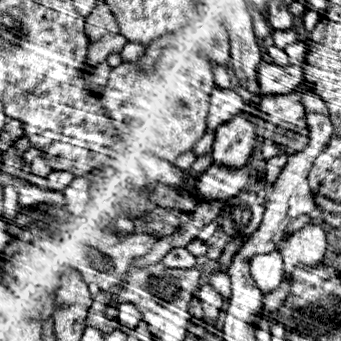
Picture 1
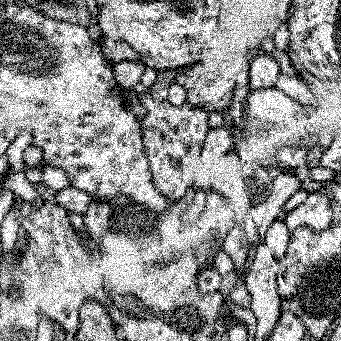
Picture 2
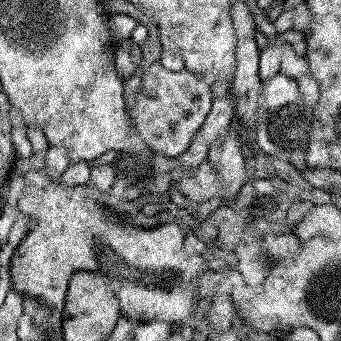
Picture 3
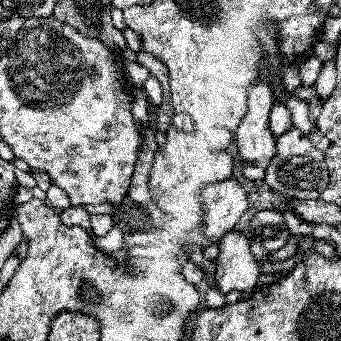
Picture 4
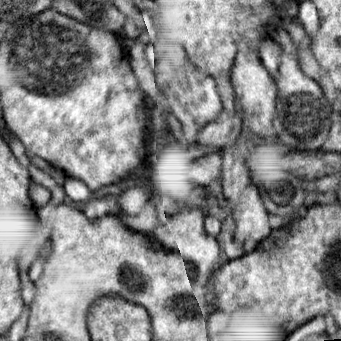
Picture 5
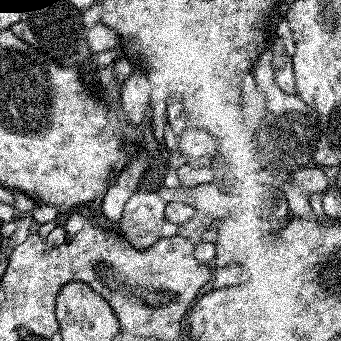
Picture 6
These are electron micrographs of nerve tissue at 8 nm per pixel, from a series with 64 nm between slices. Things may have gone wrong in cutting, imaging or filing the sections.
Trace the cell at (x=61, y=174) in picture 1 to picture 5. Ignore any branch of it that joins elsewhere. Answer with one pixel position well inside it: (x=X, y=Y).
(x=95, y=209)

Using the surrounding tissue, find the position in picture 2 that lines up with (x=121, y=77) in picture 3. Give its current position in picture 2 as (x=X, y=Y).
(x=138, y=118)

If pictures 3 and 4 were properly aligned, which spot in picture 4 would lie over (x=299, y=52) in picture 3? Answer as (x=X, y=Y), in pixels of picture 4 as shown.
(x=312, y=114)

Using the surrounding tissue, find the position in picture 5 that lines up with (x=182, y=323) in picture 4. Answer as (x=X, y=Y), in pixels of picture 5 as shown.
(x=210, y=285)

